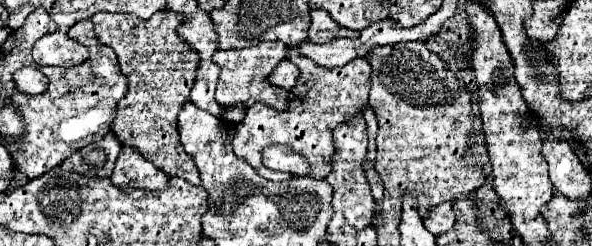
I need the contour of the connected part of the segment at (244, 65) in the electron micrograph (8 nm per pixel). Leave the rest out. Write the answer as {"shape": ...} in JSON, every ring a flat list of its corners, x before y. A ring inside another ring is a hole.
{"shape":[[264,41,264,43,256,43,252,47,246,47,246,49,236,49,236,51,216,51,212,61,222,69,218,89,216,89,218,105,222,109,228,109,234,105,250,107,254,103,264,103,268,107,276,107,278,111,288,107,288,91,274,87,268,81,270,71,286,57,286,51,288,51,288,47,280,41,272,41,272,43]]}

